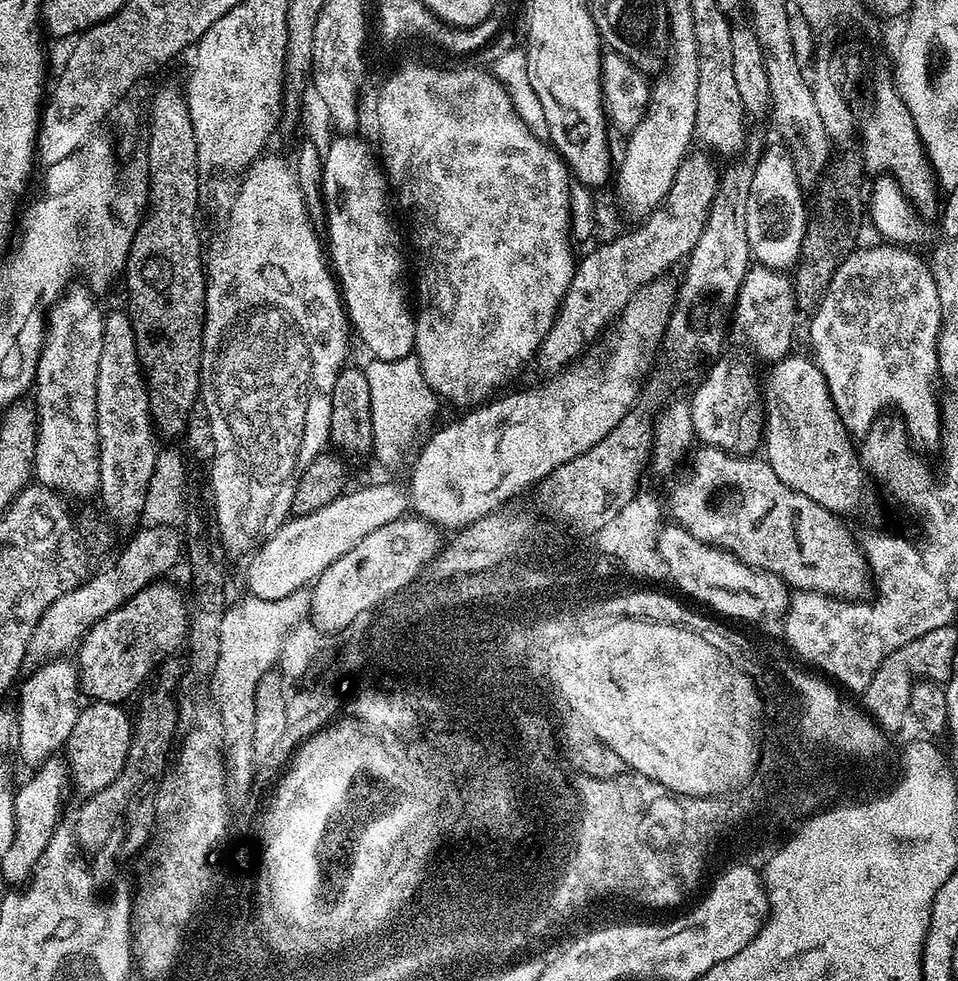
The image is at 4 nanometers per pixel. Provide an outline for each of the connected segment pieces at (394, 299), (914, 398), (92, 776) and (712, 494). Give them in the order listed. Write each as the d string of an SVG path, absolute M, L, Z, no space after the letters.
M340 134L336 141L327 149L323 149L322 157L324 160L324 169L322 170L322 182L320 190L324 197L324 207L322 215L324 215L324 224L328 227L328 242L326 238L326 254L330 259L335 277L338 279L338 289L342 297L344 310L347 321L353 333L360 335L360 340L366 347L372 351L371 355L378 360L397 360L398 358L406 358L413 355L416 347L416 318L414 315L413 305L410 303L410 288L404 285L404 256L406 260L406 248L400 245L400 236L396 233L396 224L392 221L392 216L388 213L388 200L390 204L390 189L388 187L388 177L385 176L381 161L368 149L368 144L358 137L352 136L356 134Z
M880 242L877 248L857 247L841 260L834 278L823 289L824 297L808 324L808 340L812 343L811 359L826 378L828 392L836 409L849 425L855 426L860 415L872 418L889 400L908 425L913 437L936 436L940 432L940 404L932 387L938 384L940 371L940 295L932 277L932 269L911 249Z
M91 701L78 716L72 734L64 747L71 783L83 794L91 794L110 786L127 758L133 721L129 720L121 705Z
M700 446L697 447L697 452L693 454L692 456L692 469L689 470L688 476L684 476L681 478L680 481L677 482L676 485L672 488L672 493L668 496L668 510L666 506L666 512L669 512L670 515L673 516L671 518L677 525L680 525L681 527L685 528L690 534L694 536L696 539L700 539L704 543L713 544L716 545L719 548L724 548L728 552L732 552L733 555L737 557L741 562L748 564L752 568L760 569L762 571L768 571L770 574L778 575L785 581L785 583L788 585L789 589L792 590L799 590L802 592L820 592L821 594L825 596L835 596L841 600L847 600L849 602L860 602L865 599L864 596L867 594L868 590L870 592L870 589L873 587L874 580L873 577L870 575L870 569L868 566L868 559L864 557L864 553L862 551L861 545L858 543L857 537L856 540L854 537L851 536L850 533L848 533L848 528L846 525L843 524L842 521L840 521L841 517L837 515L837 513L832 512L829 508L823 508L822 505L820 505L816 500L811 500L810 498L806 498L806 494L798 494L798 490L794 490L790 486L786 486L786 482L782 482L782 478L778 478L778 474L774 474L774 470L771 466L768 465L767 459L760 458L760 460L756 460L757 457L755 455L736 455L732 452L725 452L721 448L716 447L707 447L707 446Z

